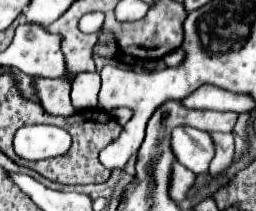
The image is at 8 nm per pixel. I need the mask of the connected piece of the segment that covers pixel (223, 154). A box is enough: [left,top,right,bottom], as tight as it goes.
[209,132,233,176]

